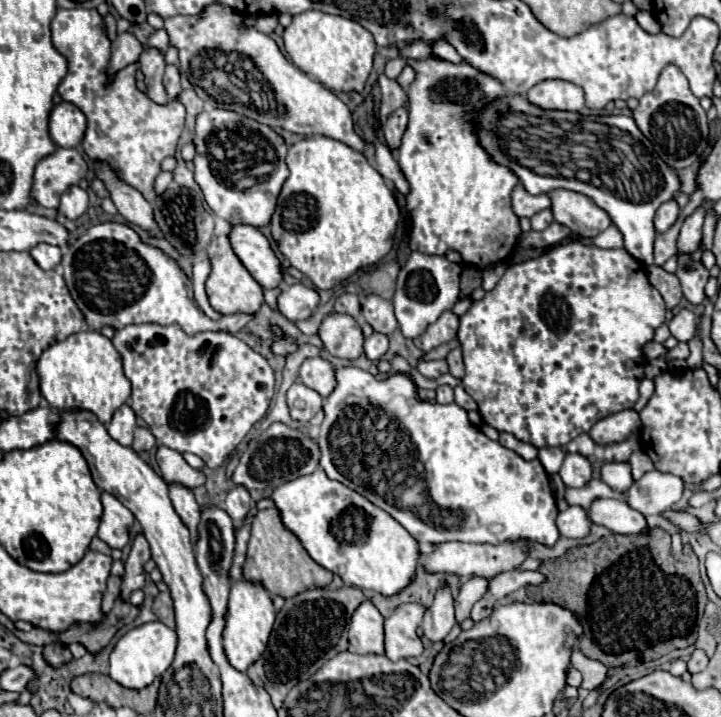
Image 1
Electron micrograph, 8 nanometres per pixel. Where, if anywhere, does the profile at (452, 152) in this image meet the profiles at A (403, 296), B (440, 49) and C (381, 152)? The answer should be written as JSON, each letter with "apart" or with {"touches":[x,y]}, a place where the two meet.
{"A":{"touches":[428,253]},"B":{"touches":[448,61]},"C":{"touches":[402,174]}}

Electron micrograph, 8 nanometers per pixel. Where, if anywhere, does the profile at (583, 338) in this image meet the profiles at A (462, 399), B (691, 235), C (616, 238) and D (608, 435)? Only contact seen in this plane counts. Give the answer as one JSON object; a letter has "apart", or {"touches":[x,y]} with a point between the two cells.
{"A":{"touches":[469,395]},"B":"apart","C":{"touches":[598,247]},"D":{"touches":[608,416]}}

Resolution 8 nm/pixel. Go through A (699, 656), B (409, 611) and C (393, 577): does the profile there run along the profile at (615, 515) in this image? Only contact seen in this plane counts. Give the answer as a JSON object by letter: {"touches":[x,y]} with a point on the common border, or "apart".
{"A":"apart","B":"apart","C":"apart"}

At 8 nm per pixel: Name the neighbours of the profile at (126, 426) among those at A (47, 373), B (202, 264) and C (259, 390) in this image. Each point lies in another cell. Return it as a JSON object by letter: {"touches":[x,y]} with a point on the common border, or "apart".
{"A":{"touches":[115,411]},"B":"apart","C":{"touches":[134,411]}}

